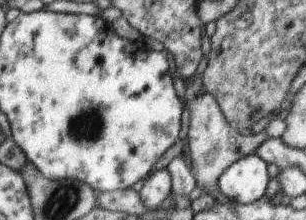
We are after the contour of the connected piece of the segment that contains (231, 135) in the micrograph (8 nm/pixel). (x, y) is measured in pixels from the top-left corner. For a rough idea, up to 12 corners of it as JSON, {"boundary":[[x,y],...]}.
{"boundary":[[185,86],[195,188],[226,204],[220,173],[269,139],[242,136],[202,89]]}

